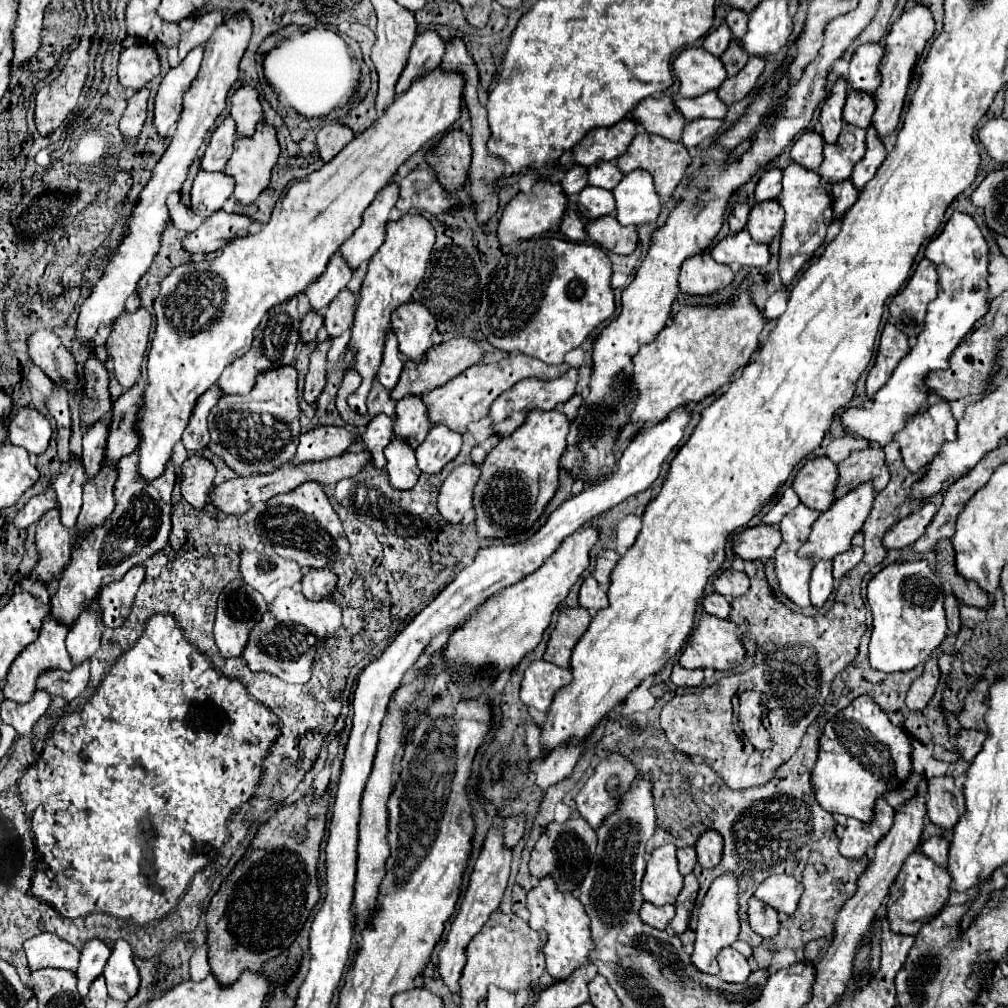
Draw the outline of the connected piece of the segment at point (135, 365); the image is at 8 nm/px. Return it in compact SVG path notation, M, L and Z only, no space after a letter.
M138 308L136 312L122 312L114 320L112 332L106 340L108 358L104 362L104 366L108 368L112 400L118 398L122 394L122 390L128 390L130 386L134 386L136 380L140 378L140 364L144 360L144 350L148 344L148 332L150 332L150 312L146 308Z

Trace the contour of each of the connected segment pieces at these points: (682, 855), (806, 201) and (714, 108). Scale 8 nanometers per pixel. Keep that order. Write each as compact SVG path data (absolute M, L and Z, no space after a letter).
M678 848L678 868L680 874L686 876L692 872L692 868L696 866L696 850L694 848Z
M790 162L784 168L784 172L778 168L766 170L756 186L756 192L754 192L756 204L774 200L774 198L778 200L778 204L782 204L786 212L784 226L782 226L782 242L780 242L780 276L782 276L782 282L788 286L794 280L794 276L802 270L802 266L814 256L814 252L818 250L818 246L822 244L826 236L826 230L832 222L832 194L830 194L830 186L828 184L824 186L816 172L810 172L802 168L800 164Z
M706 92L704 96L696 96L696 98L676 98L674 108L688 122L698 118L724 118L728 110L720 102L716 92Z

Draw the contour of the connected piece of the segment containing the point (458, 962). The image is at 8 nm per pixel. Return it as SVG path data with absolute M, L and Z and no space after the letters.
M498 816L496 824L492 824L492 828L488 830L488 836L484 840L482 852L480 852L480 856L478 856L478 860L474 864L474 872L470 874L470 884L468 884L468 888L464 892L460 910L458 910L458 914L456 914L452 926L450 926L450 932L446 936L446 942L444 942L442 950L438 952L440 978L448 986L448 990L452 994L456 994L456 996L460 994L458 980L460 980L464 964L466 964L466 946L480 932L480 928L488 922L490 914L494 910L498 910L498 904L502 900L502 894L504 894L504 888L506 888L506 882L508 882L512 852L504 848L502 840L504 840L504 836L502 836L502 818Z

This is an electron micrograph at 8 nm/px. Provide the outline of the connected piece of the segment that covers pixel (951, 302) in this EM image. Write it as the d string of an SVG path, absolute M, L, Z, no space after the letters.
M954 212L950 216L950 220L946 222L944 230L932 238L926 246L926 258L932 260L936 264L936 272L938 272L938 296L936 300L932 300L928 304L928 312L924 318L924 328L918 336L918 342L914 344L914 348L908 352L908 356L904 356L904 360L900 360L900 364L896 366L896 370L892 372L890 380L884 384L884 388L880 388L876 392L876 396L872 398L872 404L868 408L864 406L852 406L846 408L844 414L840 416L842 428L846 434L856 434L860 438L866 438L870 442L878 442L880 446L886 446L892 442L894 434L900 432L904 428L904 424L926 404L926 398L930 394L930 390L926 388L924 380L930 372L934 370L946 370L952 352L958 348L958 344L964 340L964 336L968 334L968 330L976 324L976 320L980 320L986 312L988 312L988 302L986 302L986 290L988 290L988 242L984 238L984 234L980 232L976 220L964 212Z

